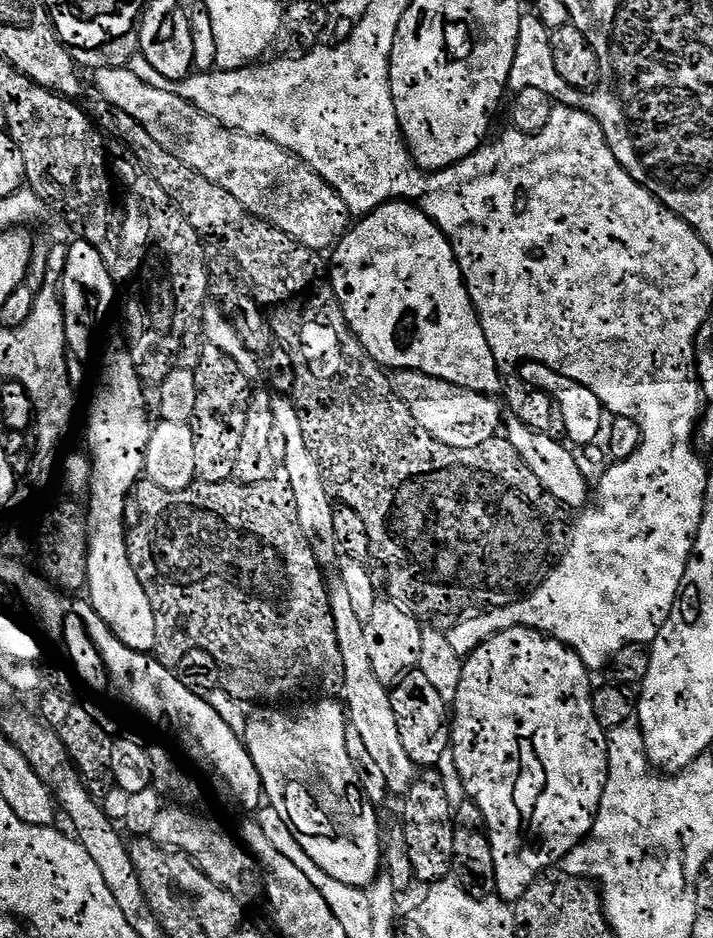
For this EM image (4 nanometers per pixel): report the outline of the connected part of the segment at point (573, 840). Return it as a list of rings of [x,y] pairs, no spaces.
[[[511,628],[494,634],[494,638],[482,642],[482,646],[478,646],[478,650],[471,652],[464,660],[462,682],[458,682],[456,702],[450,708],[452,729],[450,760],[456,763],[460,784],[468,795],[465,797],[476,804],[482,814],[494,858],[495,895],[507,902],[520,900],[522,894],[526,894],[526,890],[536,881],[540,873],[557,867],[567,852],[580,845],[581,840],[591,832],[596,821],[598,806],[602,802],[602,790],[606,786],[608,777],[608,734],[594,714],[592,701],[594,684],[588,681],[588,676],[590,676],[589,668],[580,661],[579,656],[568,645],[552,639],[551,636],[545,636],[543,632],[535,632],[532,628]]]

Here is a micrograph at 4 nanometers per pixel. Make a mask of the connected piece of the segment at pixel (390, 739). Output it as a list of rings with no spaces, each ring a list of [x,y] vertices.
[[[341,578],[333,579],[333,588],[329,589],[328,596],[331,599],[331,613],[334,614],[335,630],[338,634],[339,649],[342,651],[343,672],[344,672],[344,704],[348,715],[348,720],[353,730],[360,736],[360,740],[379,774],[382,776],[389,790],[399,796],[404,796],[411,789],[418,775],[418,766],[403,749],[401,734],[398,731],[397,718],[394,716],[391,693],[387,685],[378,681],[378,676],[374,674],[374,668],[370,663],[370,654],[367,650],[366,634],[364,623],[358,619],[352,606],[352,596],[344,586]]]

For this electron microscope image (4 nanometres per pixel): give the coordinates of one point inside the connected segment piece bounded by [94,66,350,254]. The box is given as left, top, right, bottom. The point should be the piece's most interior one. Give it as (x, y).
(275, 185)

